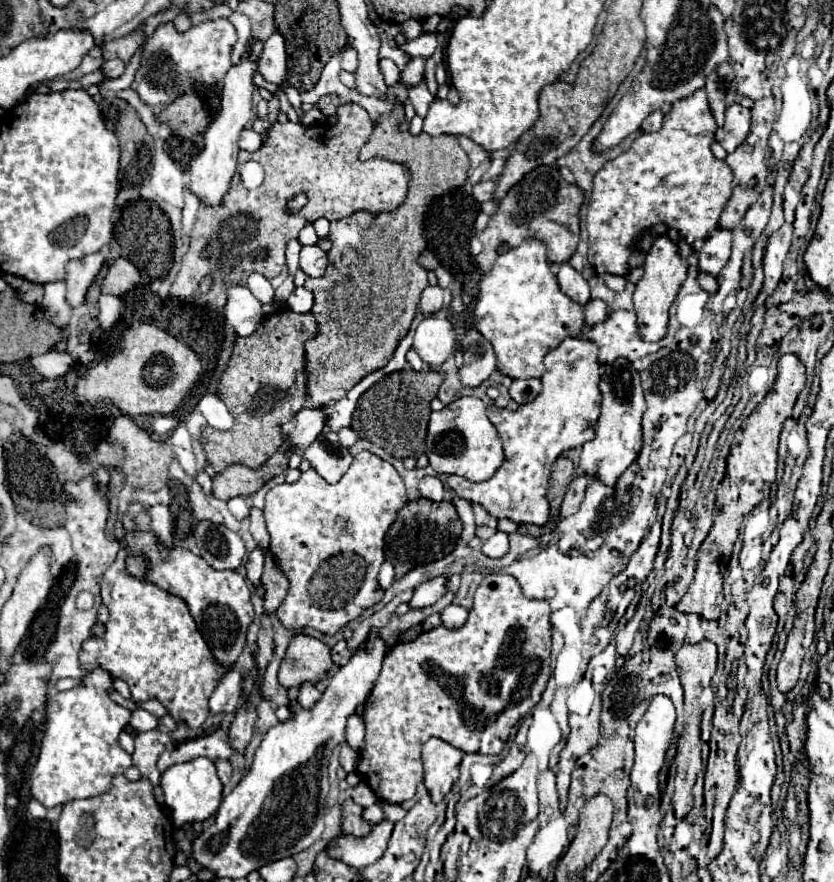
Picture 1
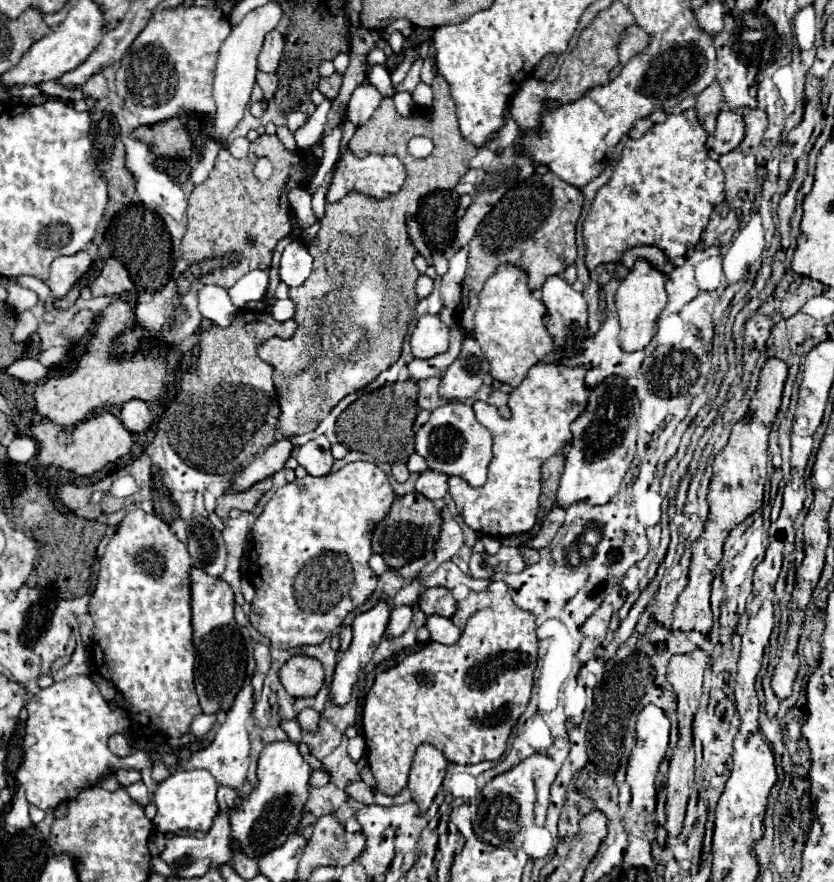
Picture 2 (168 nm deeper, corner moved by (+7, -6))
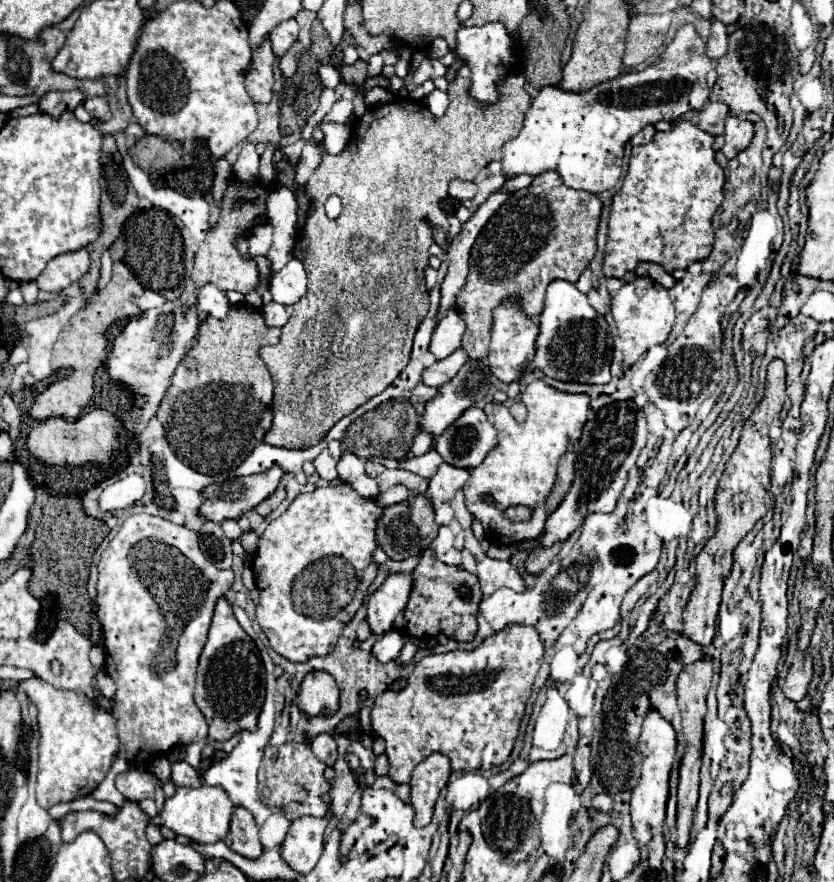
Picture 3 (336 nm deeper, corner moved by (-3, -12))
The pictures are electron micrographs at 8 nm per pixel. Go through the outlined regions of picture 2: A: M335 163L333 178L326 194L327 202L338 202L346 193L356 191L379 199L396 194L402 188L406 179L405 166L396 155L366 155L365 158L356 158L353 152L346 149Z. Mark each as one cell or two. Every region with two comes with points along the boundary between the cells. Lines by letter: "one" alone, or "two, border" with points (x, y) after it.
A: one

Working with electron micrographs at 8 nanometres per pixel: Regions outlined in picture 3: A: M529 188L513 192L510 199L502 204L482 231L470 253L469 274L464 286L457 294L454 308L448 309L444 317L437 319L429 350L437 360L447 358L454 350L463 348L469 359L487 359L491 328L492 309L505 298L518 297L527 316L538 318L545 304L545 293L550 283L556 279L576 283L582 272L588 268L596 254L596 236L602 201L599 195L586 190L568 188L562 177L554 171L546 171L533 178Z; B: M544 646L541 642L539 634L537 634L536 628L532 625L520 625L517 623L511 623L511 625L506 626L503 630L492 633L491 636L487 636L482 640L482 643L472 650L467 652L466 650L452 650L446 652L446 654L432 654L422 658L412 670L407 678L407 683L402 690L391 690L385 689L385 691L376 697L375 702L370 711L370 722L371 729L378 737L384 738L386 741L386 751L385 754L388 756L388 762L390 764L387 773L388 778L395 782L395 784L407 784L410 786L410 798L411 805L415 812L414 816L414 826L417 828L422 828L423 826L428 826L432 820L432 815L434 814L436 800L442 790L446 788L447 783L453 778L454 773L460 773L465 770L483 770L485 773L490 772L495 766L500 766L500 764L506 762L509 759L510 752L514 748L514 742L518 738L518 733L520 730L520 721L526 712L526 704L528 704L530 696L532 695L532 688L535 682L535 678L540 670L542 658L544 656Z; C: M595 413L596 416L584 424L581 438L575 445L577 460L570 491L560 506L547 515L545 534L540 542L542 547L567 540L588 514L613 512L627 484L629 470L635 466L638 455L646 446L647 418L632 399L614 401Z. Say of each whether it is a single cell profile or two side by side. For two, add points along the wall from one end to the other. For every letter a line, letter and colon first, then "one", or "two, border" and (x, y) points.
A: two, border (454, 308), (465, 324), (461, 347)
B: two, border (454, 772), (450, 768), (447, 756), (443, 752), (433, 751), (413, 769), (409, 784)
C: one

